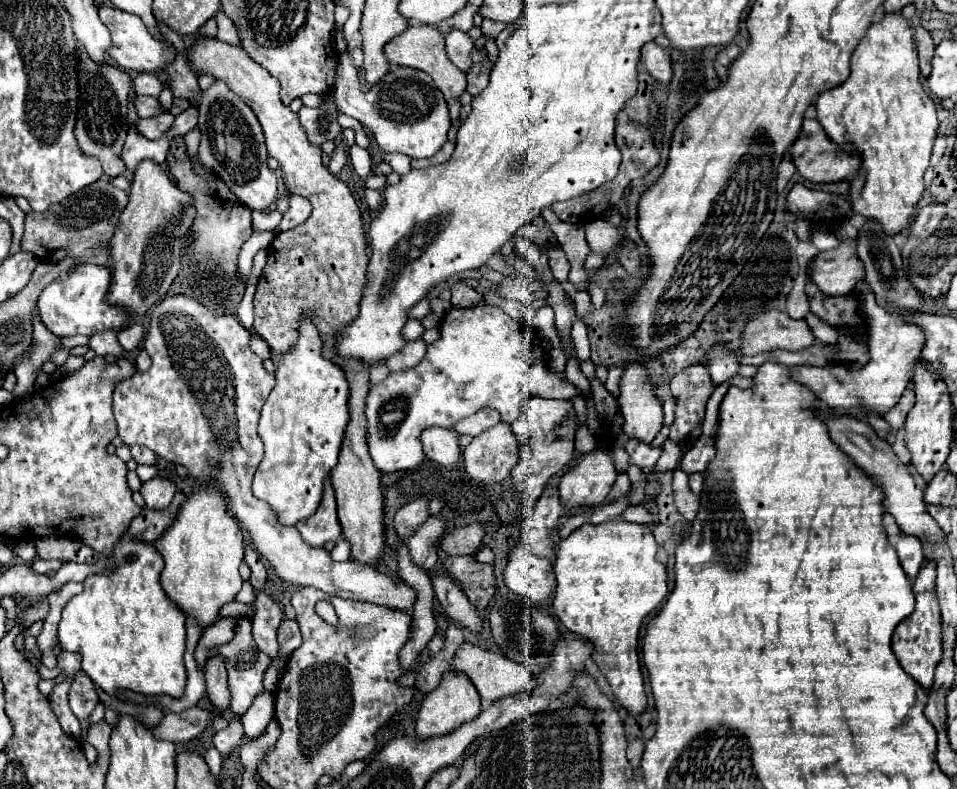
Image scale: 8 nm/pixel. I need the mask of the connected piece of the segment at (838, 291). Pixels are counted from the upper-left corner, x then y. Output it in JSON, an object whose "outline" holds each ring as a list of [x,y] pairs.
{"outline":[[[841,244],[837,250],[817,254],[809,262],[809,268],[811,282],[827,296],[847,296],[863,276],[863,264],[855,258],[851,244]]]}

